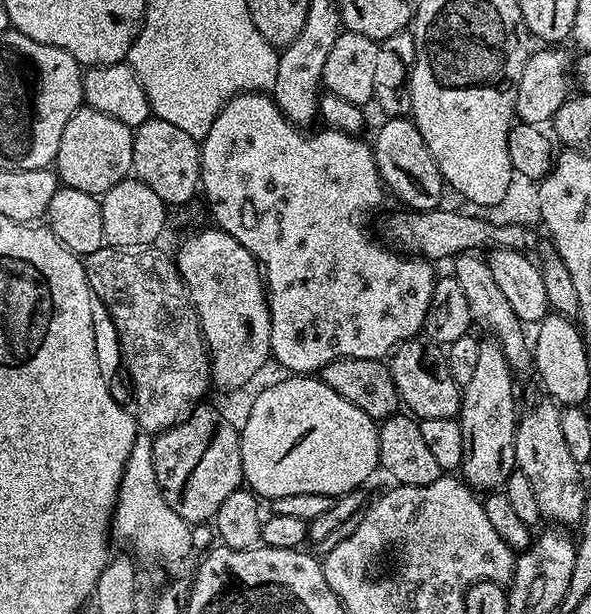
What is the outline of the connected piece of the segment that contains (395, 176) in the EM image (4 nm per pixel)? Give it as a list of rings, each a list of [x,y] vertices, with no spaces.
[[[390,117],[385,120],[386,124],[378,131],[378,136],[372,139],[374,149],[374,160],[376,169],[380,173],[385,190],[390,191],[399,199],[403,208],[411,211],[436,211],[443,206],[442,187],[444,191],[444,180],[432,153],[428,153],[428,145],[424,137],[420,137],[420,129],[410,117]]]

